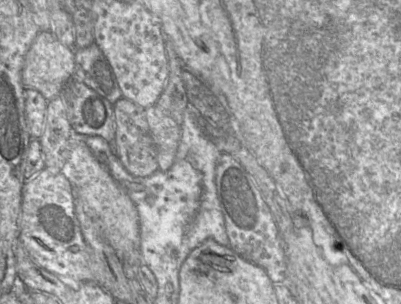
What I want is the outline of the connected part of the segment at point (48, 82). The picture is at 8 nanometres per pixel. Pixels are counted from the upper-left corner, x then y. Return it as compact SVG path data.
M39 32L25 56L21 81L49 101L61 94L74 67L74 48L60 43L51 32Z

